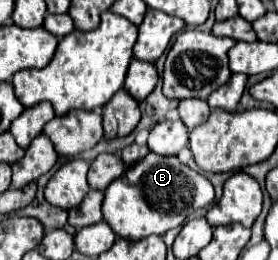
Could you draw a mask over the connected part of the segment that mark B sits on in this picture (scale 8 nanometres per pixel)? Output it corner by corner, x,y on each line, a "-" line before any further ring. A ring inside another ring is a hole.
148,153
108,185
104,191
102,213
116,237
138,241
148,235
164,235
168,229
182,225
190,213
208,207
212,201
214,187
206,177
180,163
176,157

